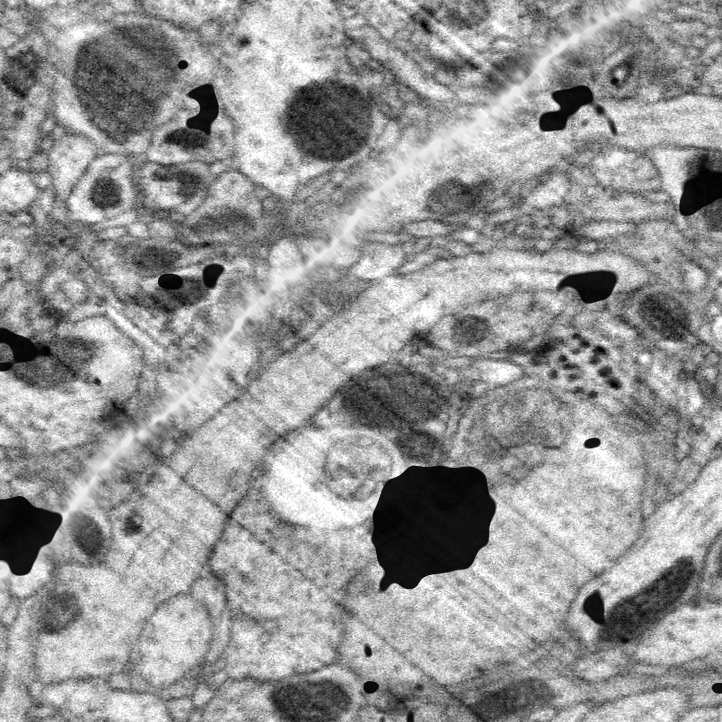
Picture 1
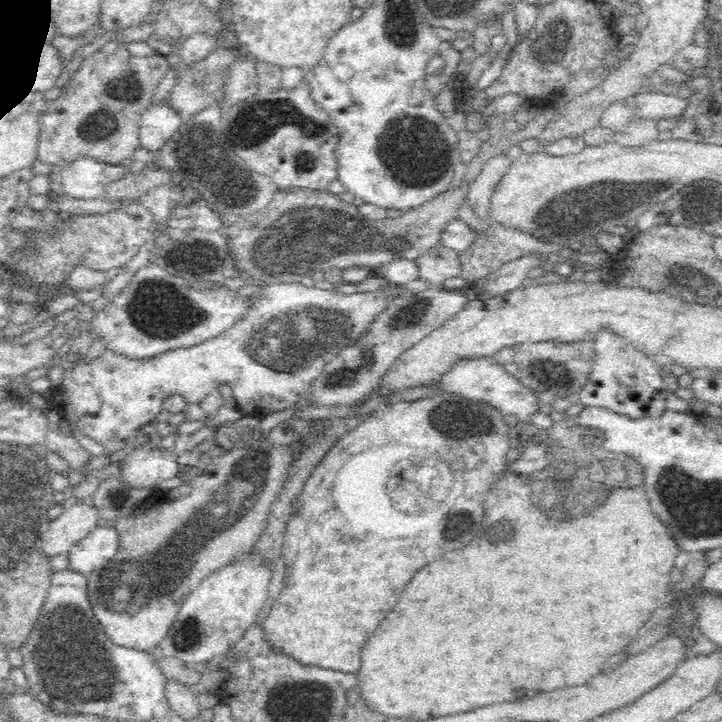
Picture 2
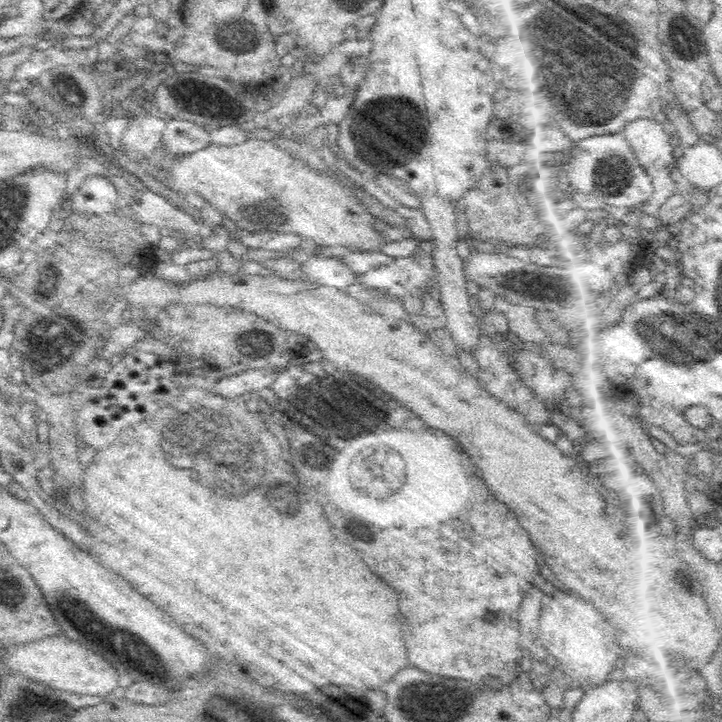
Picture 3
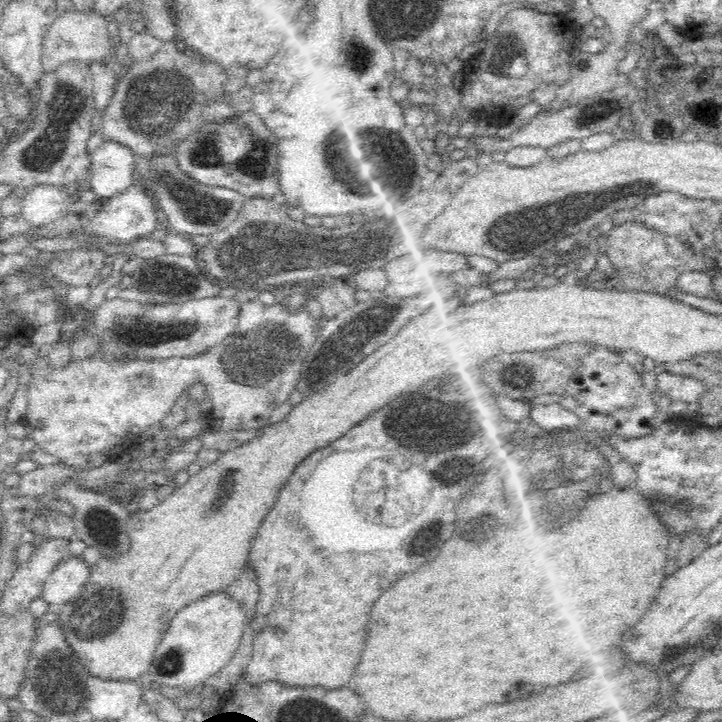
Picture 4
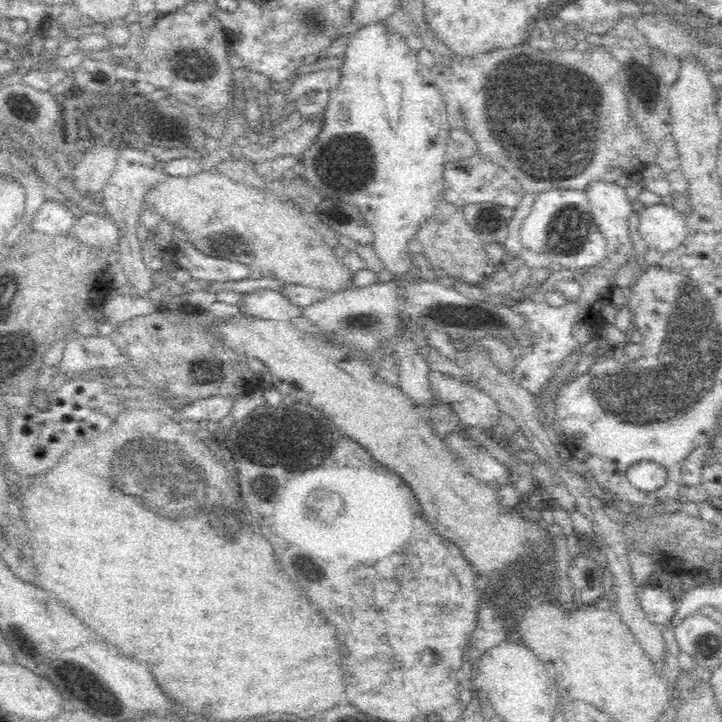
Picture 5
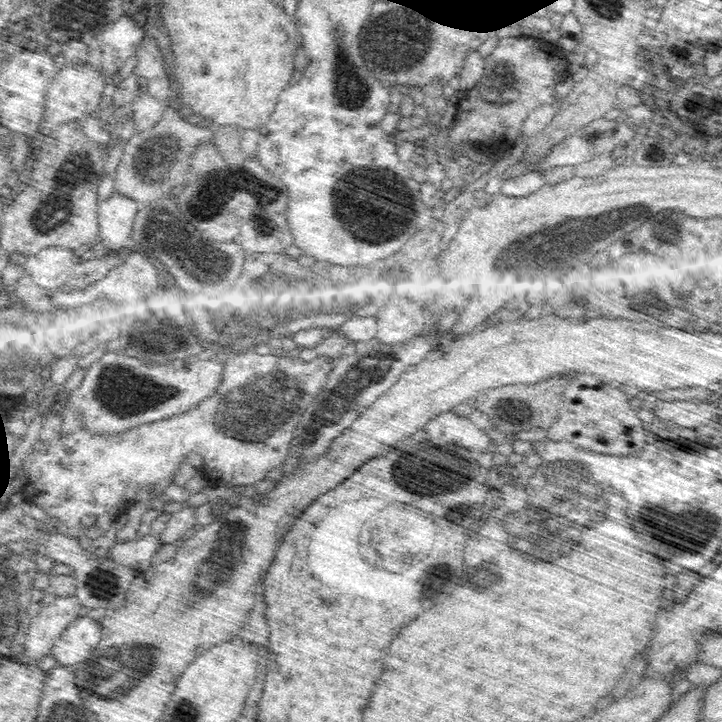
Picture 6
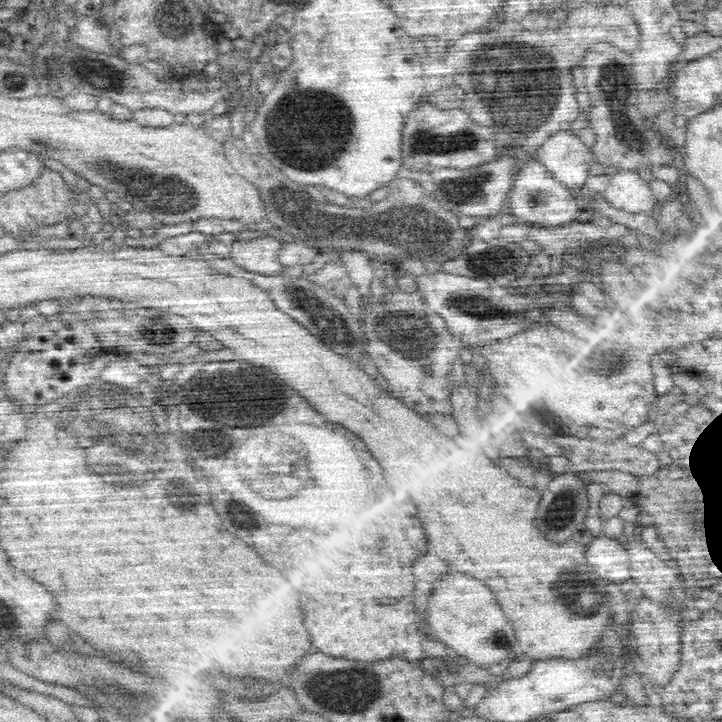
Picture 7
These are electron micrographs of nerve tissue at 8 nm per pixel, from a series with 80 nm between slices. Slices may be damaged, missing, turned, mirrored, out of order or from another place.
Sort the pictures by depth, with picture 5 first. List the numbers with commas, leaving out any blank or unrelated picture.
5, 3, 1, 7, 4, 6, 2

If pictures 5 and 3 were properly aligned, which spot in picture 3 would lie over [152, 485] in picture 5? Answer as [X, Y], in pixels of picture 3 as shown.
[207, 459]

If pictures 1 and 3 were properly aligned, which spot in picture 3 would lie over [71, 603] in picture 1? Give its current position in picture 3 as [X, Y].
[669, 568]

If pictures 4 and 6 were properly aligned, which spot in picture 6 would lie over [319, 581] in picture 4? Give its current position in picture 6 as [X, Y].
[328, 634]

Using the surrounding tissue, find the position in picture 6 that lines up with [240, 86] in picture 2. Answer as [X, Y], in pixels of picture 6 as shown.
[194, 158]

